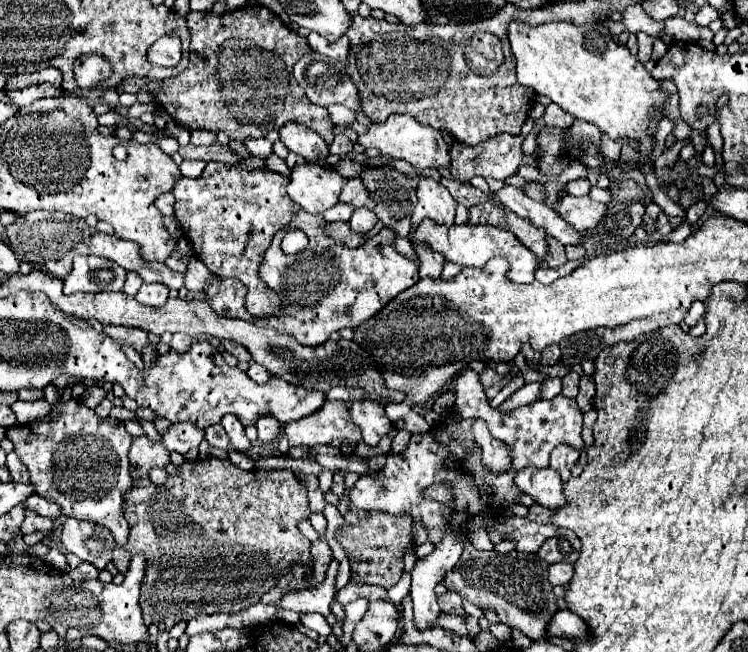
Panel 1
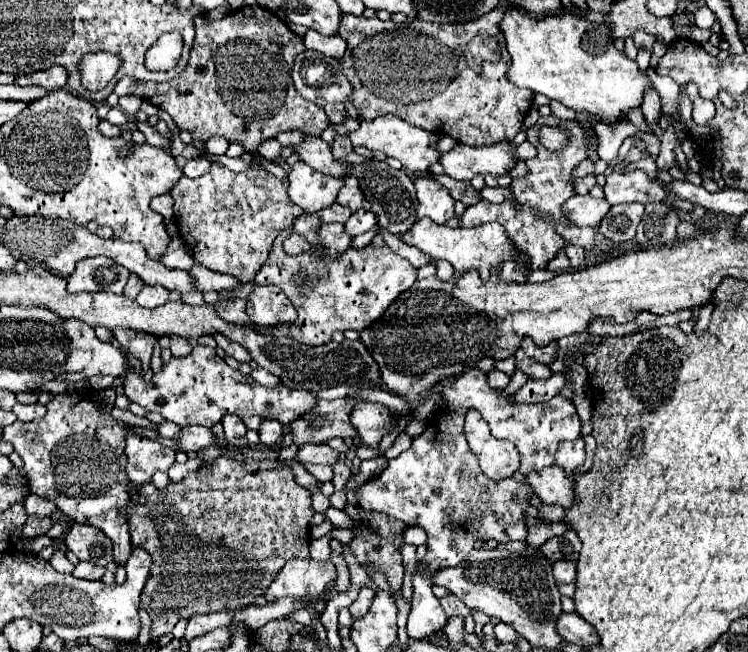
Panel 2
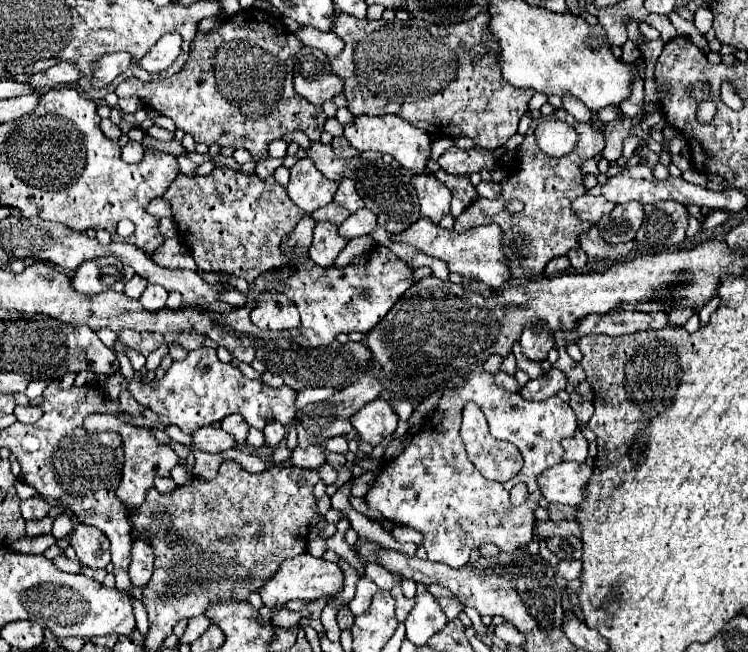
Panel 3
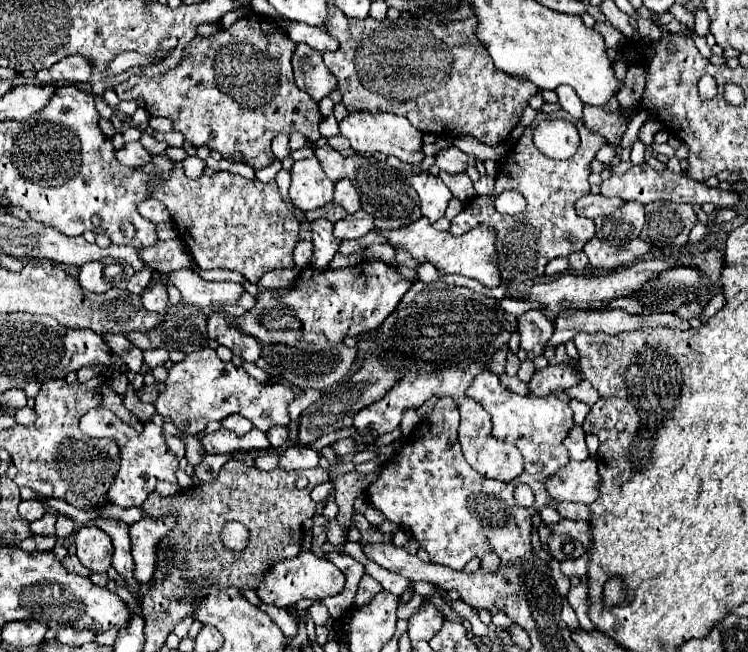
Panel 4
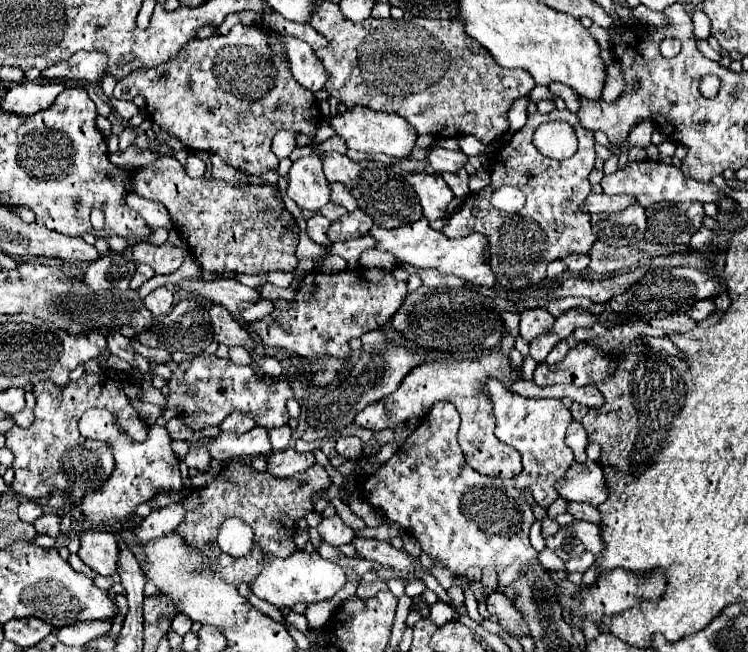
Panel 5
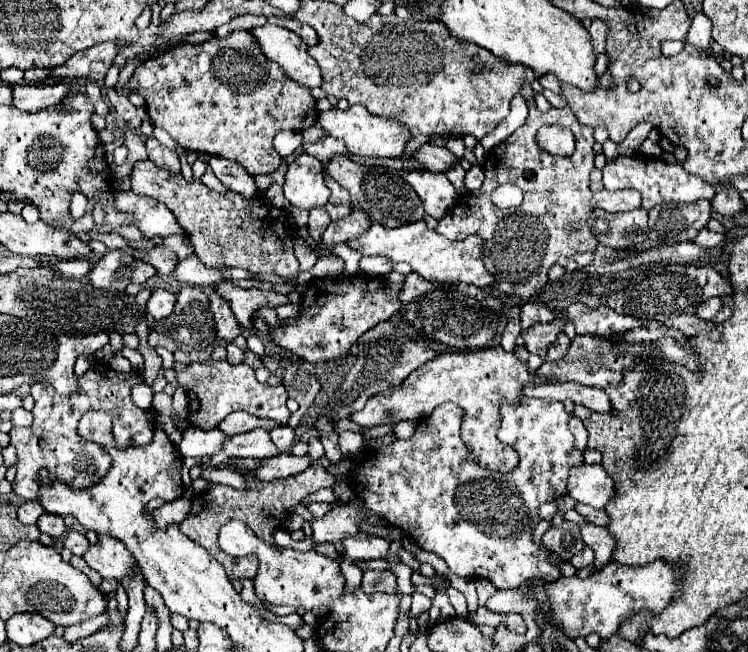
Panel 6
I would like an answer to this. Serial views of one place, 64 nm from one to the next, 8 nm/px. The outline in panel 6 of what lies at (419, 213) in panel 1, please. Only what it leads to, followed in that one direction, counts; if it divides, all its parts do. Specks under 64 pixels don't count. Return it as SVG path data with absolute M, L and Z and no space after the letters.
M404 170L400 172L402 180L406 180L416 194L420 196L426 212L434 218L440 218L452 208L458 192L454 184L446 178L444 172L430 172L430 170Z

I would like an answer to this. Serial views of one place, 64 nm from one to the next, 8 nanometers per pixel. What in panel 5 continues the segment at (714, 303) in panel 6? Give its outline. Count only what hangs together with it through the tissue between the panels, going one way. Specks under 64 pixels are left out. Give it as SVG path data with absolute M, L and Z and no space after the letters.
M712 298L712 300L700 300L700 302L696 302L692 306L692 310L688 310L686 314L690 318L694 318L694 320L704 320L704 318L708 318L714 312L716 312L716 304L714 304L714 298Z

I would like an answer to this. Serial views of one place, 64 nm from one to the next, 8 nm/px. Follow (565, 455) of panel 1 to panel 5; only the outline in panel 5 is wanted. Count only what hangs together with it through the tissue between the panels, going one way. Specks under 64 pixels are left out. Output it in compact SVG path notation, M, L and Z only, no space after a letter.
M572 422L568 426L568 446L574 450L574 456L576 456L576 462L584 462L586 460L586 446L588 446L588 436L584 432L584 426L580 422Z

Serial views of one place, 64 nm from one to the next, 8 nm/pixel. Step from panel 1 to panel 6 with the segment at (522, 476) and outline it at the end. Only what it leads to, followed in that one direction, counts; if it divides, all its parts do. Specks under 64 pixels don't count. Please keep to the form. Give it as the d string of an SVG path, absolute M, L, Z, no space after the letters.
M582 464L572 468L566 490L576 502L584 502L600 510L606 508L606 504L616 496L614 482L600 464Z

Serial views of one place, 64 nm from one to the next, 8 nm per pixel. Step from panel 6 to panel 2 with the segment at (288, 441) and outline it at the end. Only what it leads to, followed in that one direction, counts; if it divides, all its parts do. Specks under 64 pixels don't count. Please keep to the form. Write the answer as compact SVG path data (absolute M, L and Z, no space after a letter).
M264 420L264 424L260 426L260 442L266 446L274 446L280 442L282 434L284 434L284 426L278 424L276 420Z

